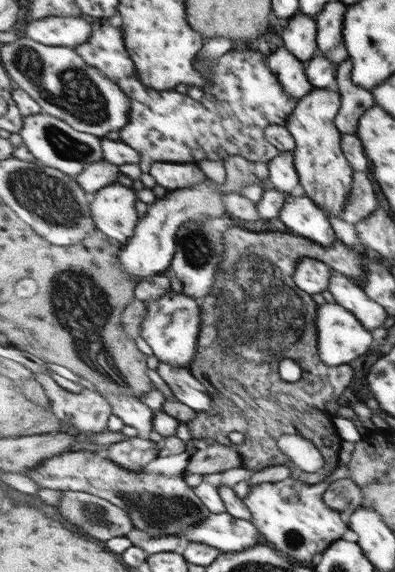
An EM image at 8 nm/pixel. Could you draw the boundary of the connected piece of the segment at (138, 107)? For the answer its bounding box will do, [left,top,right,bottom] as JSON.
[75,19,298,173]

